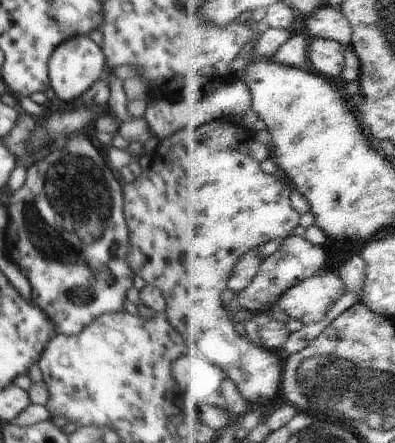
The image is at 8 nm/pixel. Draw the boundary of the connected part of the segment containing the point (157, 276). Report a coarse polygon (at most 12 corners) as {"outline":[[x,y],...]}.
{"outline":[[226,119],[122,183],[127,262],[188,352],[255,408],[284,356],[224,306],[242,258],[292,237],[294,186]]}

